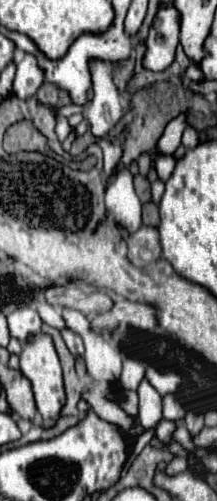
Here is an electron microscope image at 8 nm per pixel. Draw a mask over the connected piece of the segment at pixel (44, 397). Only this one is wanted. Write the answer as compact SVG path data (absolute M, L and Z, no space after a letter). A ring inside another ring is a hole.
M35 335L31 337L25 347L21 357L21 373L29 379L31 387L33 387L33 395L35 395L35 405L37 411L43 417L43 427L49 429L57 423L61 409L65 405L65 387L63 387L63 375L61 375L61 365L59 365L59 357L55 355L55 347L51 343L49 335Z

